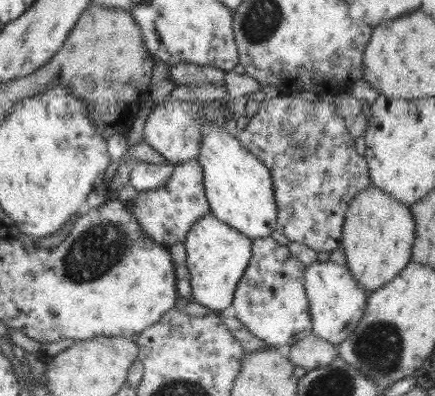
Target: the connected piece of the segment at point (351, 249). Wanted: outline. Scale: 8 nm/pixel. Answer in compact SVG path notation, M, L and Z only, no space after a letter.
M375 185L368 186L351 201L345 213L341 248L349 272L366 292L390 283L411 261L411 249L416 239L413 219L410 205L393 199Z

